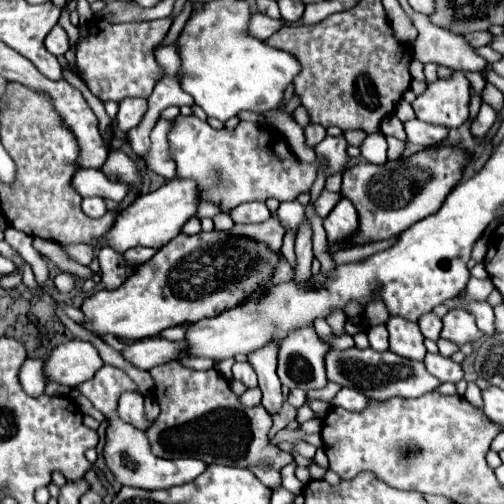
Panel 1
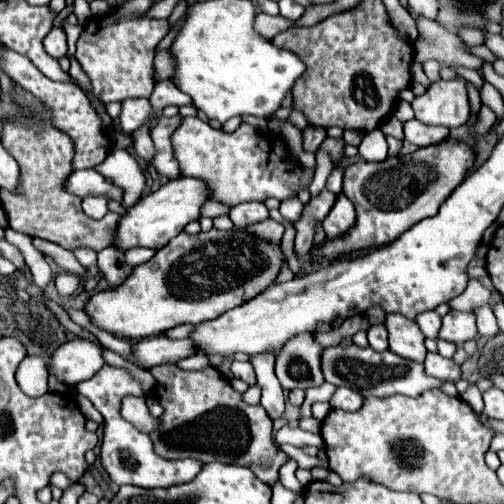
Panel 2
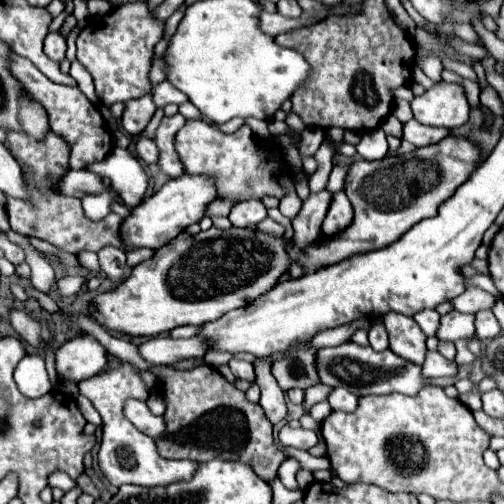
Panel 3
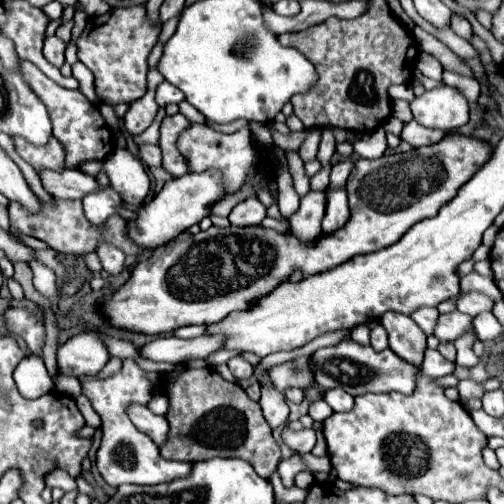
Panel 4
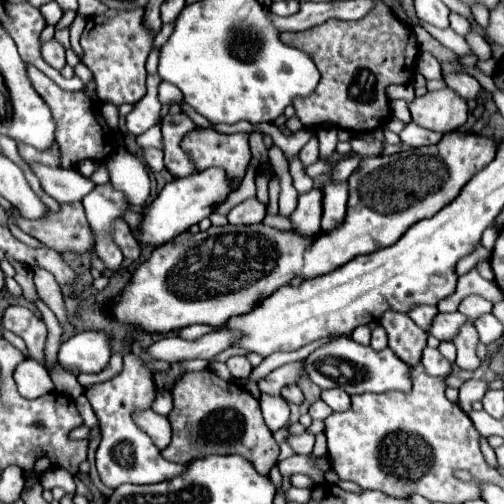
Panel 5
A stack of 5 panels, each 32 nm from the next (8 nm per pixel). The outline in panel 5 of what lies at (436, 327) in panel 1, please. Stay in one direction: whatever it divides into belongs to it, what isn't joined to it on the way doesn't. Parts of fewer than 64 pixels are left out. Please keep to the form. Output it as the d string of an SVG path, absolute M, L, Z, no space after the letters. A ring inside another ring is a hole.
M416 306L416 308L412 308L412 312L408 312L408 316L410 316L424 332L430 332L432 320L436 318L436 314L438 314L436 306Z

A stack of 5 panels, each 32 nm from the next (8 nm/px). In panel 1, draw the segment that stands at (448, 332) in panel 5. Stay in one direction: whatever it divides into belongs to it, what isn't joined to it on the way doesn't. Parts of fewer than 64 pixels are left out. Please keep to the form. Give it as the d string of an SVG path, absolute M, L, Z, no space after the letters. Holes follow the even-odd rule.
M448 310L448 314L442 318L444 328L440 332L442 338L452 340L456 344L468 344L468 342L478 342L484 334L478 332L474 316L468 314L466 310Z

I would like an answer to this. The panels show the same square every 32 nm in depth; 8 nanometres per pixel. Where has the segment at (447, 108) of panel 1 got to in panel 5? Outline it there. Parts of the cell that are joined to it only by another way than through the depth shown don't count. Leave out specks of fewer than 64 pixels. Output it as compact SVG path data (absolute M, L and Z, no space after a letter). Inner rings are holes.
M452 88L426 92L410 102L412 120L428 130L448 134L458 130L468 120L468 104Z

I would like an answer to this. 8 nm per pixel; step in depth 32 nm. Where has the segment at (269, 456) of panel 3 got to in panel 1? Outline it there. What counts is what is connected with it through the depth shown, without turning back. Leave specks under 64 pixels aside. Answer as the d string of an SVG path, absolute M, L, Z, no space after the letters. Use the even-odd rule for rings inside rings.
M172 360L152 368L150 374L154 378L154 400L160 406L160 416L146 430L146 436L156 456L198 458L206 464L248 468L266 488L276 490L282 486L280 470L294 458L268 442L272 418L264 406L244 408L230 390L230 384L214 368L200 372Z

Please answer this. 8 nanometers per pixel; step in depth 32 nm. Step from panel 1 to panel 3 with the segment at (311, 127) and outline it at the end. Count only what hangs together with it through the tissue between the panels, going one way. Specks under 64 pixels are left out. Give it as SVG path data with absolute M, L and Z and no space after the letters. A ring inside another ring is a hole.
M306 128L300 134L300 154L308 154L314 156L316 150L320 148L320 144L324 142L324 130L322 128Z

